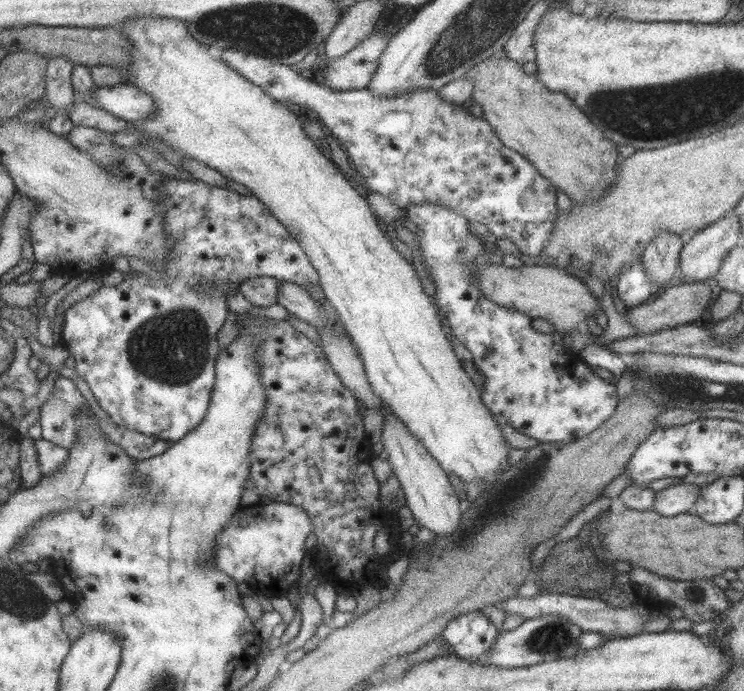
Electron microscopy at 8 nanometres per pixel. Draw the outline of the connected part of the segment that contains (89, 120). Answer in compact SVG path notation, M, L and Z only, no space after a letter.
M74 101L69 108L69 119L74 126L89 126L89 128L97 128L103 132L115 133L125 132L129 128L131 122L117 118L101 109L101 107L92 107L81 101Z

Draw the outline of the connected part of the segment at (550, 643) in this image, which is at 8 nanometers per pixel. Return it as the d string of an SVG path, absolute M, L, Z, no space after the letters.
M545 615L524 620L513 630L500 630L497 632L495 642L489 646L485 654L479 658L471 658L473 663L481 665L493 665L494 667L519 668L521 666L533 666L547 660L557 658L573 658L579 654L579 636L582 630L567 619L555 615Z

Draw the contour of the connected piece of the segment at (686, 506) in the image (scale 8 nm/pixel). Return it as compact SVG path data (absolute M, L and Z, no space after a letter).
M690 483L673 484L663 490L655 491L655 500L651 510L664 517L675 514L691 513L695 498L699 498L701 487Z

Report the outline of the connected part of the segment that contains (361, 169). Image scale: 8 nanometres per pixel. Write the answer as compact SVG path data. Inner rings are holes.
M227 48L221 50L220 59L235 72L239 73L242 78L249 80L253 85L258 86L267 93L271 98L279 102L289 102L293 105L304 106L310 111L315 110L317 119L325 126L327 131L337 142L342 143L342 149L345 149L348 162L351 167L359 173L365 180L365 184L370 192L377 192L385 198L391 200L391 204L395 204L399 208L405 210L409 205L422 205L425 203L441 205L455 211L455 213L465 217L467 220L479 222L487 227L488 232L493 234L496 239L505 238L511 240L517 248L524 254L535 256L541 252L541 248L547 244L547 238L555 226L555 216L557 216L558 207L555 205L555 192L556 188L547 180L542 177L535 167L525 158L522 157L517 151L511 150L501 144L497 135L491 130L491 125L485 122L483 118L475 118L468 110L463 110L460 103L451 103L451 101L443 101L437 91L433 89L417 89L415 92L399 93L399 95L375 95L369 92L367 87L359 90L330 90L323 85L314 84L308 78L299 76L291 65L279 64L279 62L271 62L266 58L261 58L257 54L251 54L245 50L235 50L235 48Z

